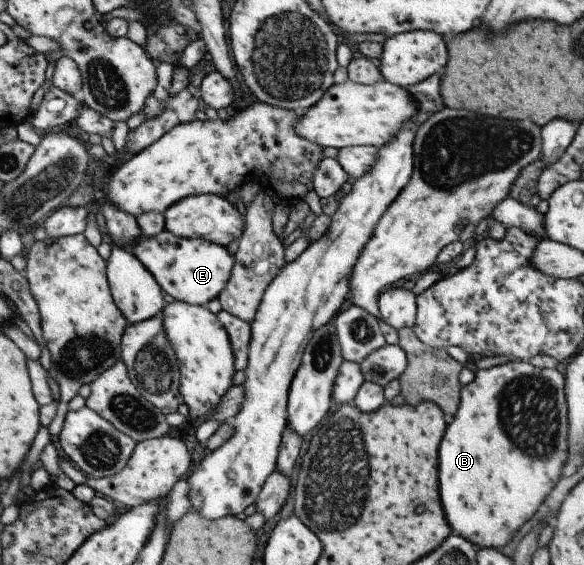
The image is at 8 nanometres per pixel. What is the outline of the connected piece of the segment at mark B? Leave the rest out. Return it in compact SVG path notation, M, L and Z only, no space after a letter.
M508 360L501 365L489 367L489 369L477 369L474 373L473 381L463 386L459 393L459 404L453 421L446 425L441 442L437 447L437 479L439 479L439 498L447 525L451 527L451 532L461 535L469 543L473 543L476 549L481 547L491 547L492 549L502 549L507 545L517 530L537 511L537 507L543 503L543 499L553 489L557 479L561 477L565 455L567 455L567 411L565 407L565 397L563 395L563 377L556 369L538 369L528 362L520 360Z

